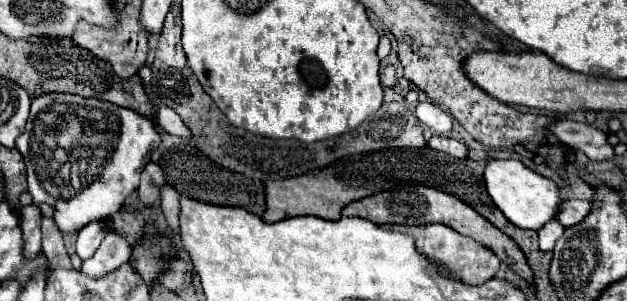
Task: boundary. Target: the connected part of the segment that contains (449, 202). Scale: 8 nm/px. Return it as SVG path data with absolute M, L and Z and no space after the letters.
M415 186L415 188L395 188L395 190L385 190L361 200L355 200L351 204L347 204L341 210L341 216L359 216L359 218L367 218L373 224L413 224L413 226L421 226L421 224L445 224L449 228L453 228L455 232L469 236L473 240L477 240L479 244L489 246L499 258L501 262L505 262L513 272L517 272L521 278L533 282L533 274L527 266L525 254L519 250L519 246L501 230L497 230L489 220L485 220L483 216L479 216L471 206L467 206L465 202L461 202L459 198L441 192L437 188L425 188L425 186Z

